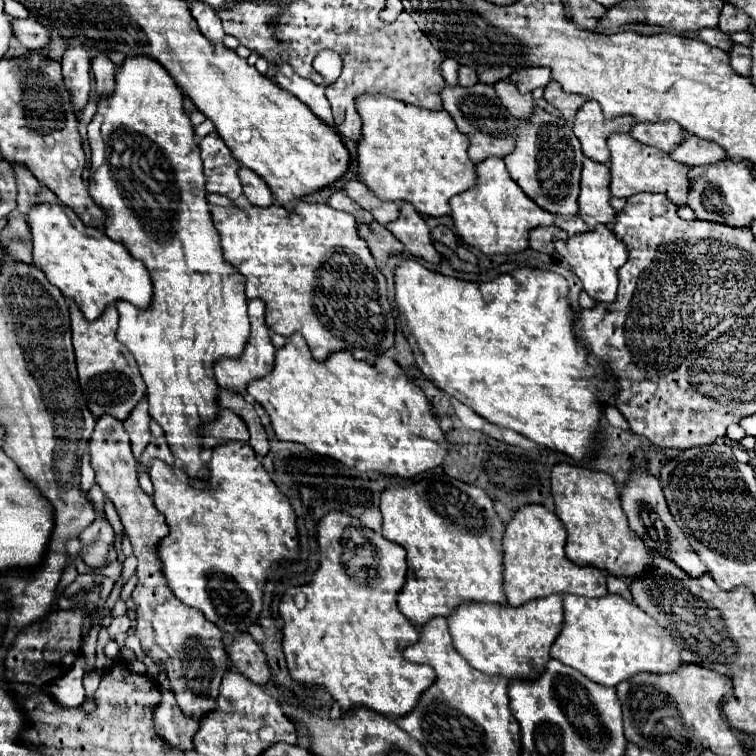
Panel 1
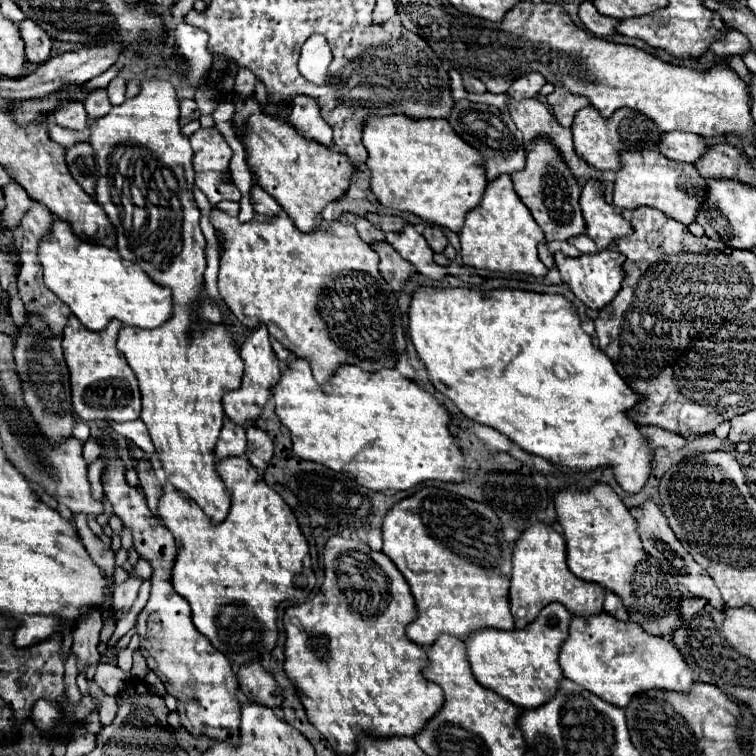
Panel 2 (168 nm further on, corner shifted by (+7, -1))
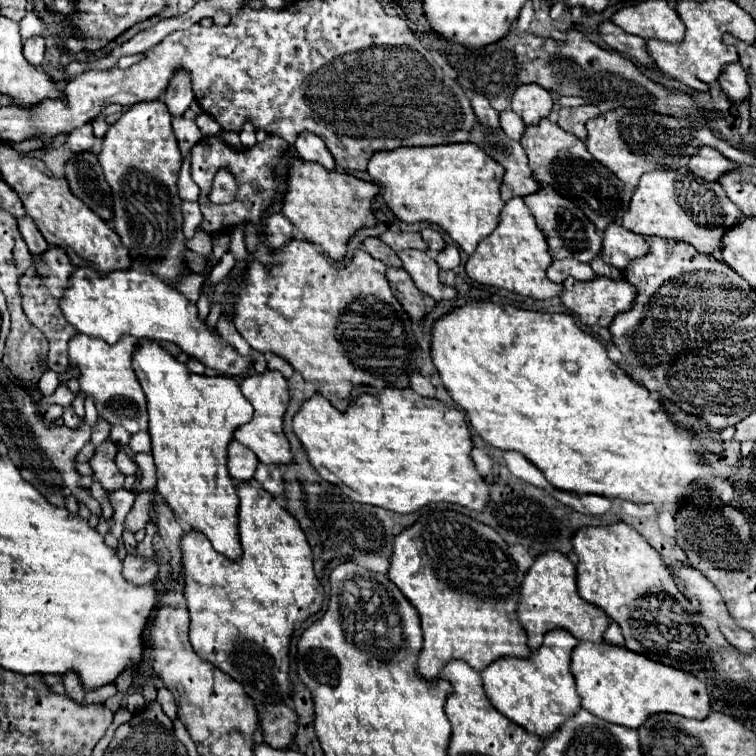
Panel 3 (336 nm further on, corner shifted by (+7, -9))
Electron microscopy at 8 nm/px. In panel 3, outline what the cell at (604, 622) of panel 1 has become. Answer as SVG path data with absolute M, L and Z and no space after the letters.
M581 640L571 654L571 674L583 708L607 722L627 728L639 728L657 712L673 712L685 718L703 720L711 710L707 684L699 676L665 666L649 656L631 652L625 646L613 646L605 640L601 644Z

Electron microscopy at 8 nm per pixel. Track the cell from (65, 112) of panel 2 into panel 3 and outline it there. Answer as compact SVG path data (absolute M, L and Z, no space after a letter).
M91 124L81 126L79 130L73 130L67 134L67 144L71 146L73 152L87 152L93 148L95 136L93 136L93 128Z

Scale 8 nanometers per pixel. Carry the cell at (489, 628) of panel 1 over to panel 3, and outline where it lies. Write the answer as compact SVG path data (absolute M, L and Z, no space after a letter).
M549 630L543 638L543 644L537 652L531 652L529 658L505 656L485 666L481 670L481 680L485 694L491 704L509 720L527 728L527 732L535 732L537 736L547 736L557 730L567 716L571 716L581 704L581 698L575 690L575 680L569 670L571 650L577 646L577 638L563 630Z

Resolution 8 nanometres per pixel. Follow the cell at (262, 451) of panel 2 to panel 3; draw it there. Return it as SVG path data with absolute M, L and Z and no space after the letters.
M259 462L257 470L255 470L255 480L271 496L281 496L281 492L283 492L283 476L281 476L281 468L277 464L263 464L263 462Z

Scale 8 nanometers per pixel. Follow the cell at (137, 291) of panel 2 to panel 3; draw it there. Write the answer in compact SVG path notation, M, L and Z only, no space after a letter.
M85 266L73 268L59 306L63 316L77 328L77 332L101 338L107 344L115 344L121 334L151 338L157 342L173 342L189 356L199 358L205 366L217 370L217 374L227 376L243 376L253 362L253 358L239 356L217 334L211 334L207 324L199 320L197 306L191 304L177 288L171 288L167 282L147 272L129 268L101 274Z

